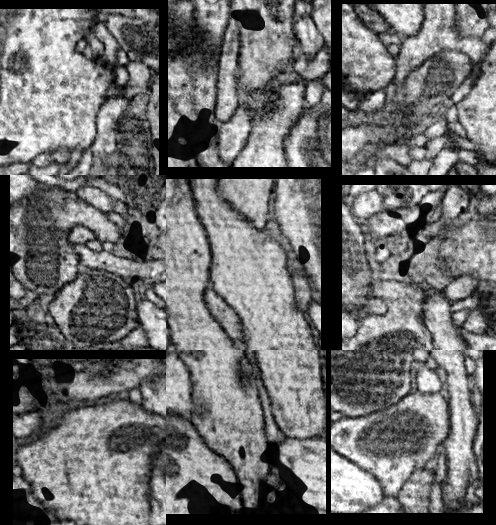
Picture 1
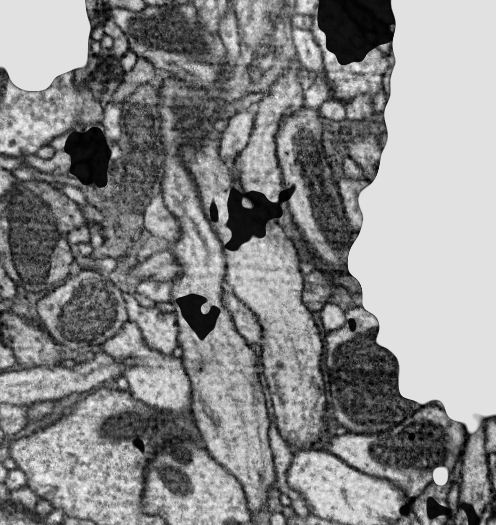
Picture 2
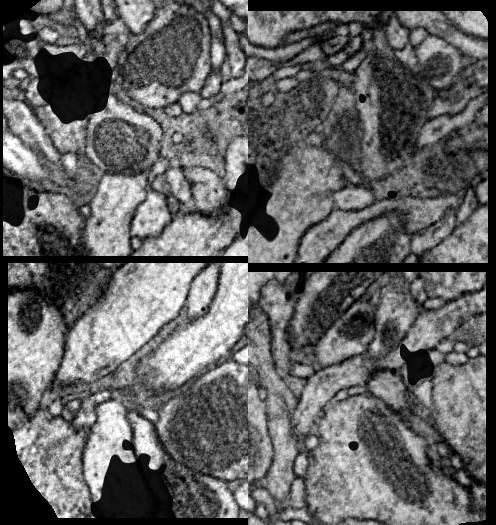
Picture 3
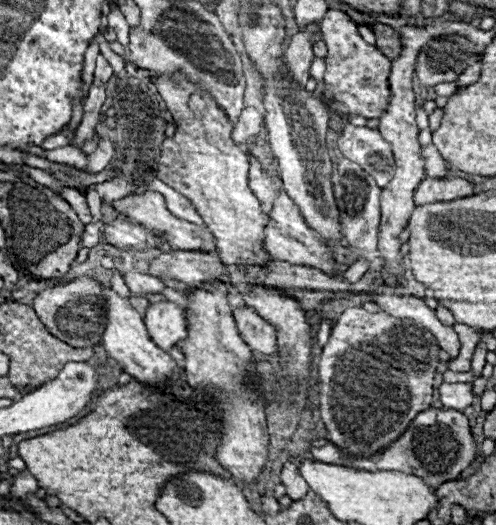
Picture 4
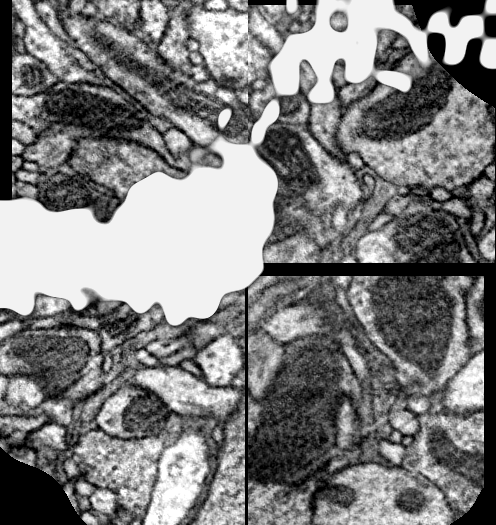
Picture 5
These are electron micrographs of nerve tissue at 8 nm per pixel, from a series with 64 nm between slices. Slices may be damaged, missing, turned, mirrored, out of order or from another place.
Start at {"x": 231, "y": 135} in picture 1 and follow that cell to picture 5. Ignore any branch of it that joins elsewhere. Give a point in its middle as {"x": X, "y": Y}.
{"x": 177, "y": 142}

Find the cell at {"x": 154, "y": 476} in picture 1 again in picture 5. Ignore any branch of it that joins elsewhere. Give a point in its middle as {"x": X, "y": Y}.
{"x": 407, "y": 516}

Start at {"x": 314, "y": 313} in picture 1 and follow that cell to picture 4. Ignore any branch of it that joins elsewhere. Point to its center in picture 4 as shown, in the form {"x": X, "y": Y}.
{"x": 325, "y": 331}

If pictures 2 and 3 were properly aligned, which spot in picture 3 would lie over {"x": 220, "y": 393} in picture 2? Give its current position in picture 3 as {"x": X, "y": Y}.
{"x": 129, "y": 300}

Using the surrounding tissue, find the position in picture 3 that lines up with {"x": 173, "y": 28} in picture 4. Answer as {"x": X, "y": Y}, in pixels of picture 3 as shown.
{"x": 400, "y": 86}

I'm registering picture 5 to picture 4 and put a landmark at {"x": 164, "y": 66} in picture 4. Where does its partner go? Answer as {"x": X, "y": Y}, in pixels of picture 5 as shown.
{"x": 73, "y": 152}

